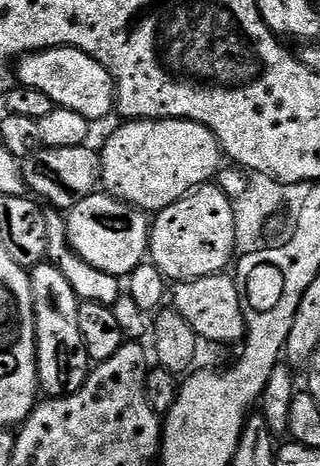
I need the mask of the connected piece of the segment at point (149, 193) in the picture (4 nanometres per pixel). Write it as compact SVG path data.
M164 117L160 121L126 121L107 139L106 146L100 149L100 156L101 188L111 197L127 201L150 215L158 214L161 209L166 209L181 197L213 182L213 177L224 162L224 150L218 144L218 136L199 121L184 121L181 117Z

